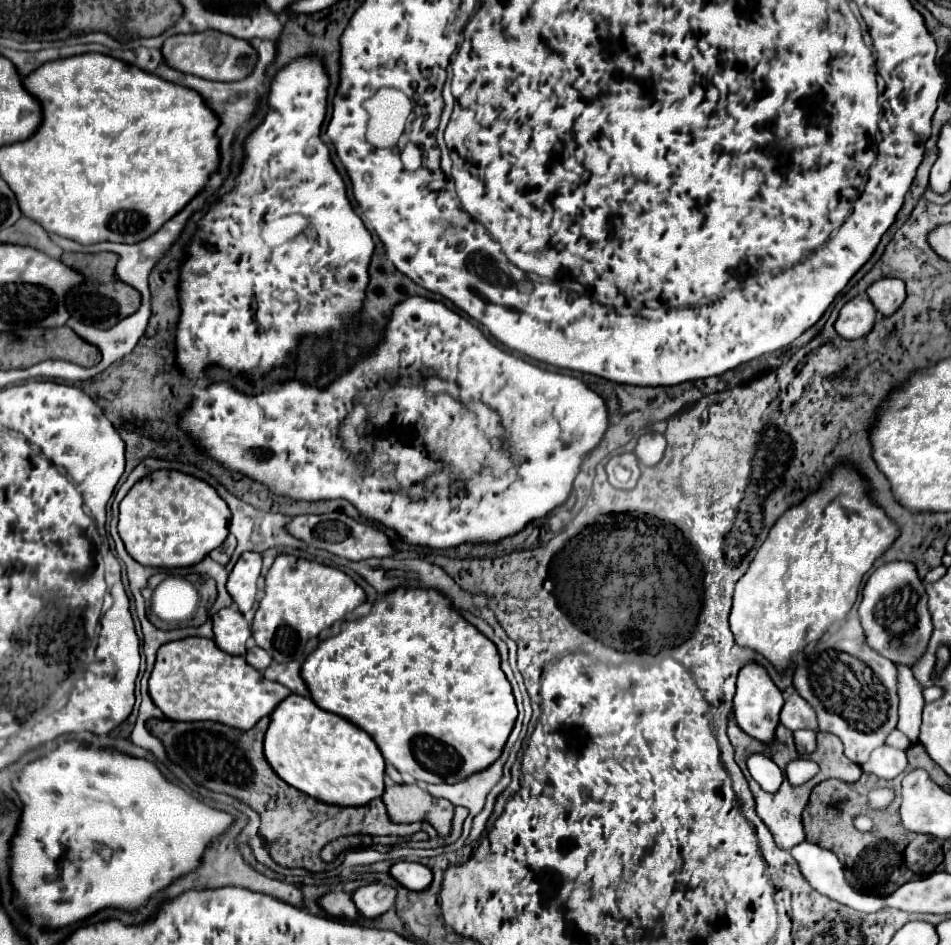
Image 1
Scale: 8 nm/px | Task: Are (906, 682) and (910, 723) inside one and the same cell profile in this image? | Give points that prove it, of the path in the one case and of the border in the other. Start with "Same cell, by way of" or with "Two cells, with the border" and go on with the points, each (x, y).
Same cell, by way of (907, 703)

